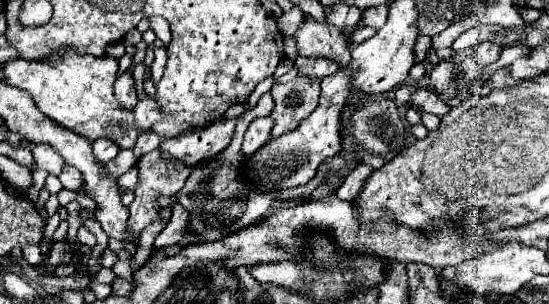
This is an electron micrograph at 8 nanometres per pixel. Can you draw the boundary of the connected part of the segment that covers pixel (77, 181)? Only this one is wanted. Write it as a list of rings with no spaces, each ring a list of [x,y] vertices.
[[[65,165],[65,167],[63,167],[63,171],[61,171],[61,175],[59,175],[59,181],[63,183],[63,187],[65,187],[65,189],[75,191],[75,189],[83,183],[83,175],[81,175],[81,171],[77,171],[75,167]]]

